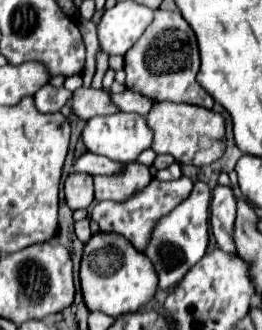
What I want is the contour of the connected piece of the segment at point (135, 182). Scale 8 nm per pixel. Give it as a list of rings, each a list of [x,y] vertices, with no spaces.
[[[130,162],[124,174],[118,176],[96,176],[94,190],[96,200],[112,200],[112,202],[126,202],[126,198],[134,196],[138,190],[144,190],[152,180],[150,168],[138,162]]]

